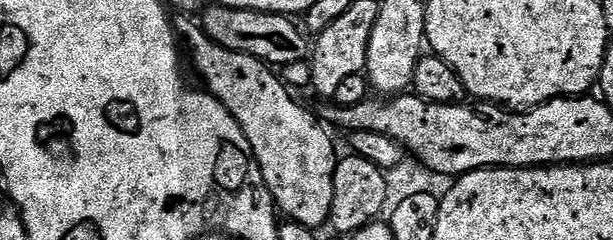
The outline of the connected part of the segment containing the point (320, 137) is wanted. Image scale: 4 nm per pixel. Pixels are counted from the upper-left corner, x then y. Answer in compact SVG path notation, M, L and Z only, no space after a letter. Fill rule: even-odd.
M192 18L178 20L175 23L178 40L189 50L193 67L201 74L208 94L218 99L227 113L235 117L239 129L243 129L243 137L247 137L263 173L269 199L278 212L289 221L305 217L301 215L314 215L319 222L328 224L331 201L335 201L335 169L339 154L333 148L332 137L324 131L322 120L293 100L294 92L282 83L280 74L264 59L223 49L223 45L207 37L204 26L197 24L196 27Z

